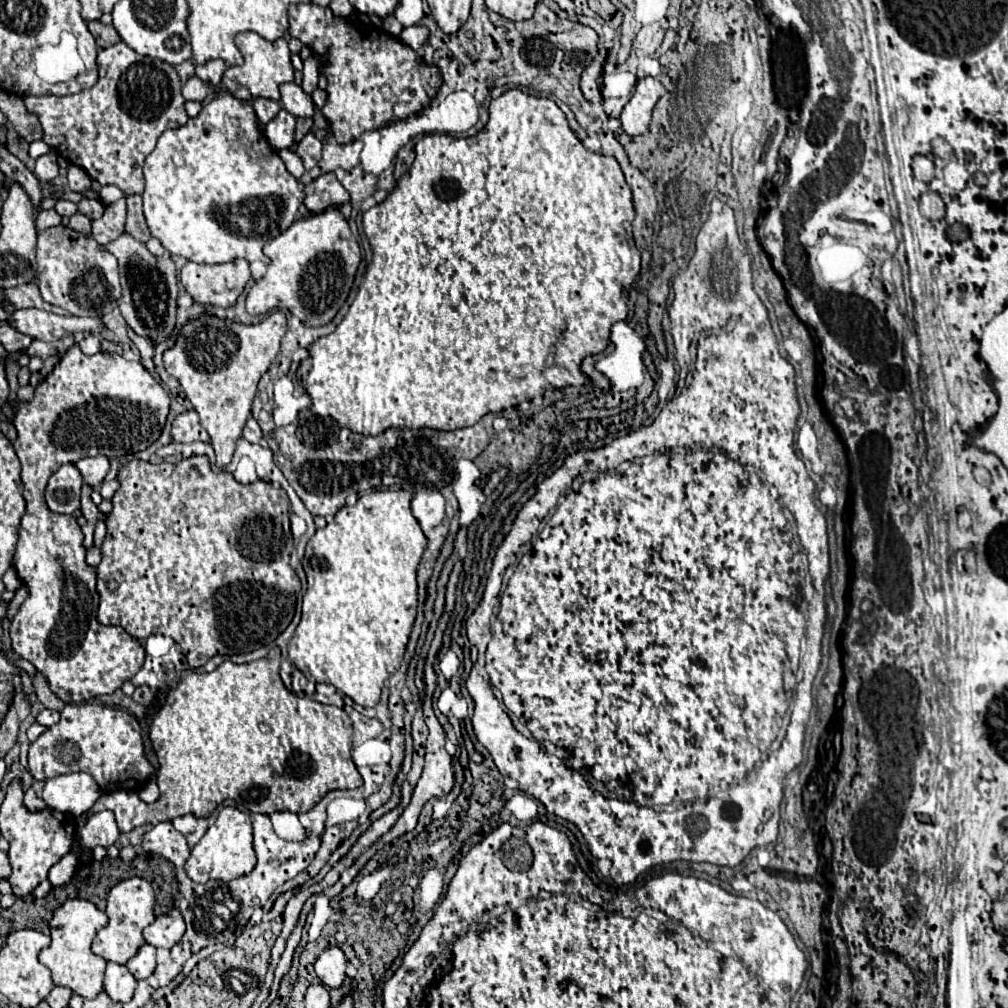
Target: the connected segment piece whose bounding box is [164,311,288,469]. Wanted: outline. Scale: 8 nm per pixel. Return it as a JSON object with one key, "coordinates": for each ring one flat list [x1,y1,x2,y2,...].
{"coordinates":[[274,311,262,323,248,327,230,319,202,315,186,323,176,345,164,353,164,367,180,381,186,397,198,411,200,425,210,435,210,445,216,451,216,465,220,469,224,469,234,455,236,441,242,437,244,423,250,417,256,385,278,355,286,329,286,315,282,311]]}

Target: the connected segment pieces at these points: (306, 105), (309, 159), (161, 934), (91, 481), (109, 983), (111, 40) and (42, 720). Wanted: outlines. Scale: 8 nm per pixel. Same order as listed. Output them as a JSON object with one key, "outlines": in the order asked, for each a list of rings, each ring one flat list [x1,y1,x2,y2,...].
{"outlines":[[[282,83,282,105,286,111,290,111,294,117,312,117,314,115,314,101,304,89,296,83]],[[308,133,296,147,296,155,302,159,306,169,312,169,322,155,322,141,316,139,314,133]],[[162,915,156,917,156,921,144,929,144,939,154,947,172,949,182,939,184,931,184,919,172,919,168,915]],[[98,455,98,457,84,457,76,463,76,467,80,469,84,481,92,487,100,485,110,469,110,459,104,457,104,455]],[[108,963,106,979,104,979,104,991,110,995,110,999,126,1003,132,999,134,989,136,989,136,979,126,969,126,965]],[[90,21,88,29,100,47,110,47,110,45,116,45,120,41,120,37,116,35,112,25,102,25,100,21]],[[44,709,36,716,36,722,46,727,51,727,60,719,60,713,50,709]]]}

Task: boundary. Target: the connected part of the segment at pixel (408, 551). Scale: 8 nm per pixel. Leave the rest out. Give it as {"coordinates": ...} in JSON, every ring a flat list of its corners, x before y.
{"coordinates":[[372,491,364,497,360,497,356,501,356,505,352,507,342,507,334,521,330,521,324,529,316,529,314,537,308,541,306,545,306,557,302,559,304,571,306,571,306,579,308,579,308,591,304,593,304,605,302,605,302,621,296,627,296,633,292,637,292,641,288,643,288,659,294,667,298,667,310,681,317,683,326,683,334,685,338,691,346,693,354,703,362,705,362,707,376,707,380,701,380,693,384,683,388,681,388,677,400,667,402,657,406,653,408,639,410,639,410,631,416,619,416,607,418,607,418,585,416,585,416,569,418,563,422,559,422,553,426,549,426,535,422,533,418,521,414,519,412,511,410,511,410,499,412,495,408,491]]}

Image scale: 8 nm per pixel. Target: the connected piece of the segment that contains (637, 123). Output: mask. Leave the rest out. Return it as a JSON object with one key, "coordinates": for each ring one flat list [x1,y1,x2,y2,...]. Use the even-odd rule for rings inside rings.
{"coordinates":[[652,77,640,79,636,83,634,97,624,105,624,109,620,113,622,129,632,137,646,133,648,125,650,125,652,109,664,93,666,93,666,89,658,79,652,79]]}

